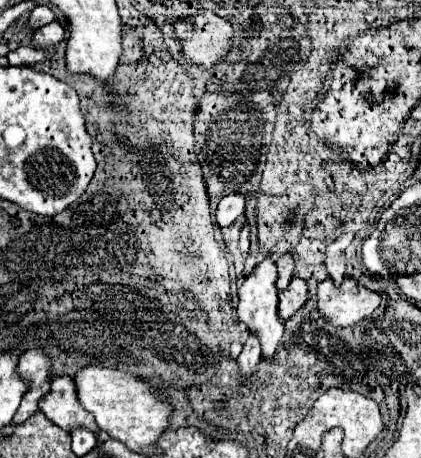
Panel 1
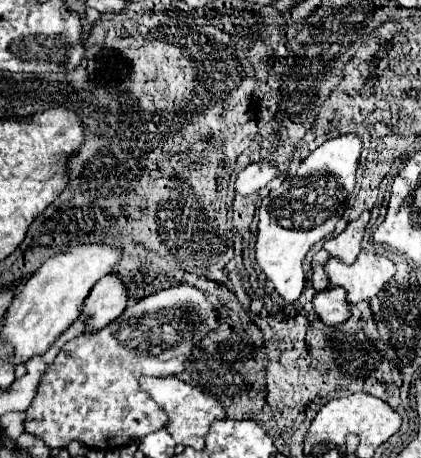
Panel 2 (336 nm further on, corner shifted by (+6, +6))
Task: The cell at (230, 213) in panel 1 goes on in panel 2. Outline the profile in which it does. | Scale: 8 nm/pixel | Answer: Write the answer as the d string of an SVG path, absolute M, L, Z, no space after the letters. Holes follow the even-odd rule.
M252 163L238 173L236 183L234 183L234 191L238 195L252 195L258 189L266 187L278 175L280 175L280 171L268 163Z

